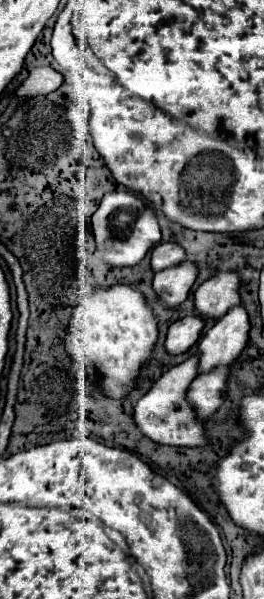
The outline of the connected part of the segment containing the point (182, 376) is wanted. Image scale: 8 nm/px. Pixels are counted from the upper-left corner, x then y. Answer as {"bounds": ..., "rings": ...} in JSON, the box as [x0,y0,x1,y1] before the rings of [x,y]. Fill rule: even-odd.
{"bounds":[134,357,206,447],"rings":[[[190,357],[184,363],[166,371],[152,385],[152,389],[138,399],[136,409],[134,409],[134,423],[136,423],[136,427],[140,429],[142,435],[146,435],[148,439],[152,439],[154,443],[160,443],[160,445],[198,447],[198,445],[206,443],[202,425],[196,421],[196,415],[192,413],[192,407],[184,399],[186,387],[190,385],[190,381],[194,377],[196,377],[196,357]]]}

